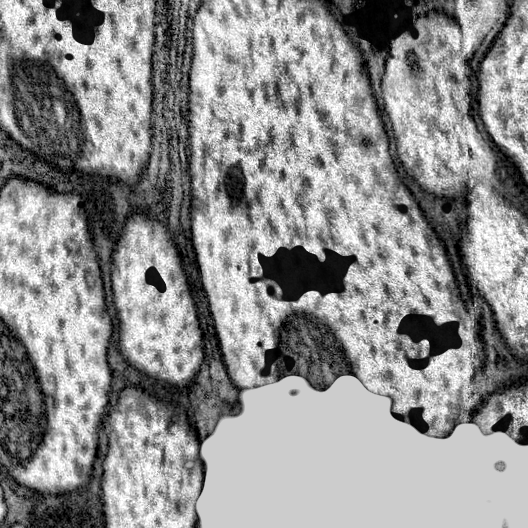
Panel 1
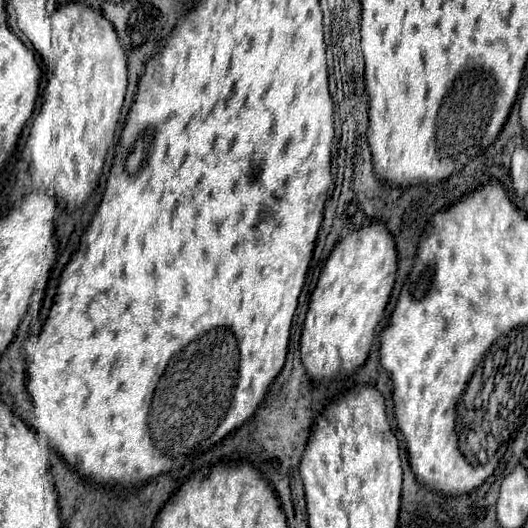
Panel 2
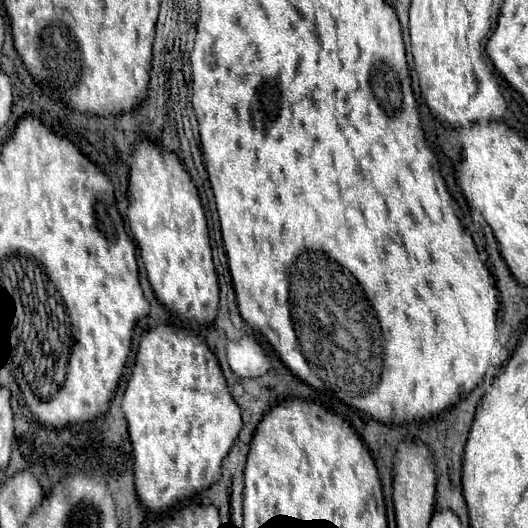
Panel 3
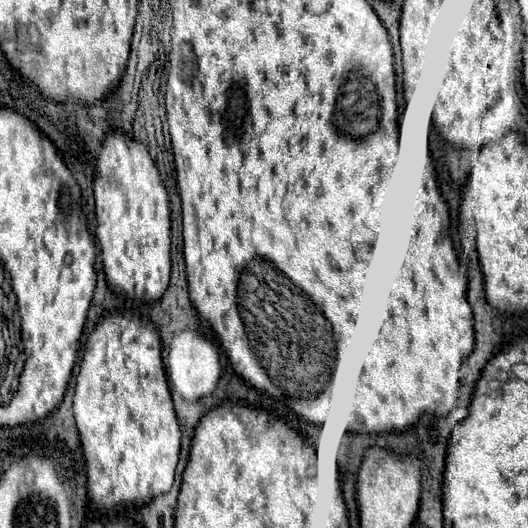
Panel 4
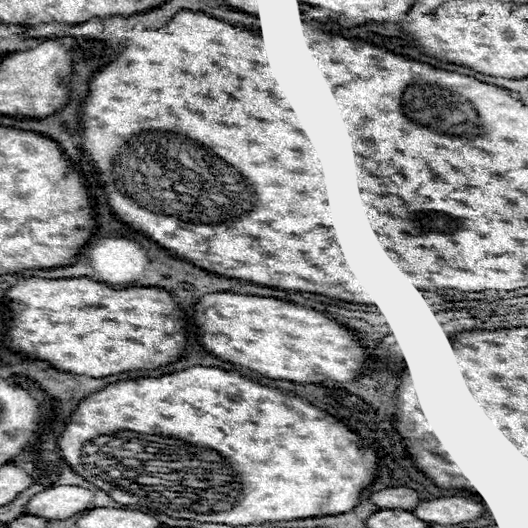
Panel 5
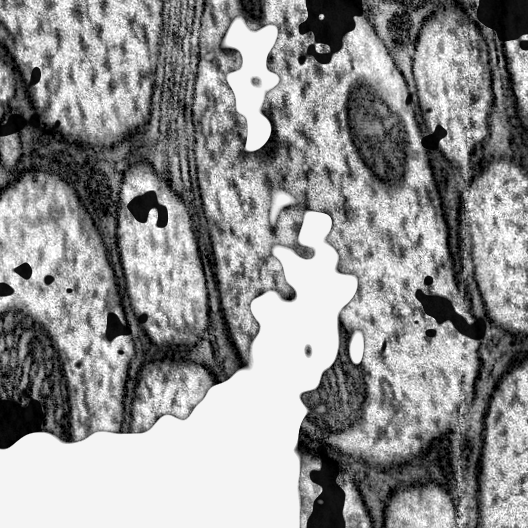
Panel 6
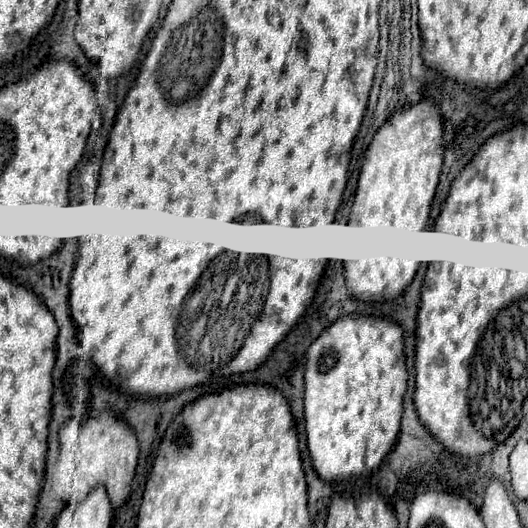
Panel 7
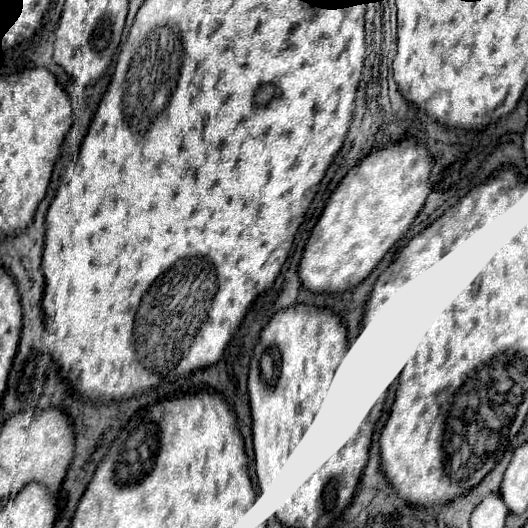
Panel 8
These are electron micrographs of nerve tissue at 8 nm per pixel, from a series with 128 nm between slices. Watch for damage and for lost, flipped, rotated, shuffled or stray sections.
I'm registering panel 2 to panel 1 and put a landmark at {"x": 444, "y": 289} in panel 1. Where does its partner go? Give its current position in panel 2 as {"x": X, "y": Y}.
{"x": 66, "y": 313}

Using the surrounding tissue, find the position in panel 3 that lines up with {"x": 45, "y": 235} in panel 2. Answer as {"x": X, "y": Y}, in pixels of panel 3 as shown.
{"x": 471, "y": 166}

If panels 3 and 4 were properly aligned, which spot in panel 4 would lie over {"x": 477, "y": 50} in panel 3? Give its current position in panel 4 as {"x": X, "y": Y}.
{"x": 497, "y": 80}

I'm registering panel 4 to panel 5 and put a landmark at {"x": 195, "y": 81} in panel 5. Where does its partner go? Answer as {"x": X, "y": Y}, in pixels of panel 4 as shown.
{"x": 410, "y": 319}

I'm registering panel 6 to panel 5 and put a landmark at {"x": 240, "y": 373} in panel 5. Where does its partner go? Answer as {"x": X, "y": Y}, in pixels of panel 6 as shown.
{"x": 124, "y": 315}

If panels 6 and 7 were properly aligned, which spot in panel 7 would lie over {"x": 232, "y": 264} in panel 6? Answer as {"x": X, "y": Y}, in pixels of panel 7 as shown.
{"x": 325, "y": 201}

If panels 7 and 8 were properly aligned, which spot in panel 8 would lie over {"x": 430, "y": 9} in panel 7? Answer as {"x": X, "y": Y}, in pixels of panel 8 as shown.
{"x": 410, "y": 68}

